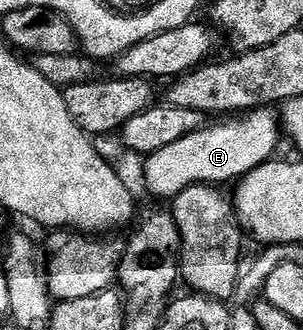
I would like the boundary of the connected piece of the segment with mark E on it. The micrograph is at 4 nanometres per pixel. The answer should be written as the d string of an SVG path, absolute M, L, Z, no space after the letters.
M269 108L250 110L218 121L221 122L218 126L206 125L167 148L159 148L159 152L144 159L146 188L157 198L171 200L188 186L236 183L278 153L279 118L271 111Z

